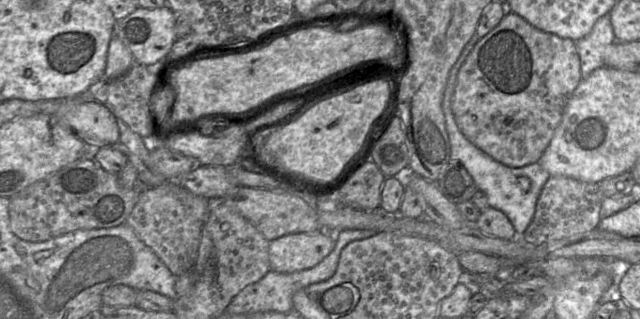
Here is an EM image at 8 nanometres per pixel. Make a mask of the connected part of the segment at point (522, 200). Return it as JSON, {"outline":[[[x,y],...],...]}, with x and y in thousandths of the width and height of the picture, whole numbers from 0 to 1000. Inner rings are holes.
{"outline":[[[742,100],[733,132],[727,141],[717,182],[702,226],[697,273],[692,292],[691,348],[694,357],[695,401],[703,448],[703,495],[705,502],[714,505],[727,524],[727,530],[736,549],[747,596],[752,596],[759,608],[764,646],[784,661],[800,699],[808,737],[813,740],[820,727],[834,680],[841,621],[852,574],[859,558],[859,545],[845,520],[842,508],[805,527],[791,520],[772,502],[763,483],[736,448],[723,423],[713,389],[706,351],[706,301],[711,282],[714,232],[727,185],[750,122],[752,119],[748,119]]]}

